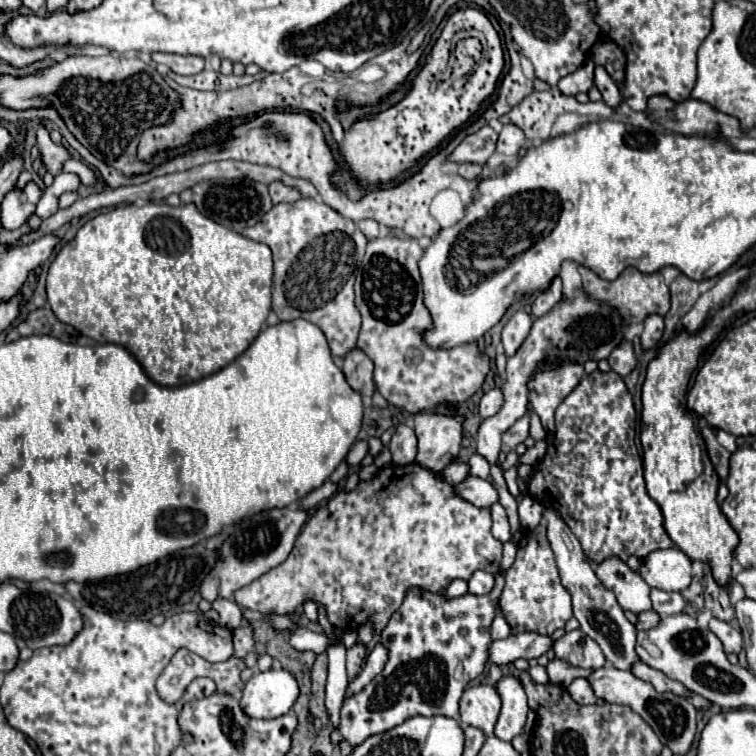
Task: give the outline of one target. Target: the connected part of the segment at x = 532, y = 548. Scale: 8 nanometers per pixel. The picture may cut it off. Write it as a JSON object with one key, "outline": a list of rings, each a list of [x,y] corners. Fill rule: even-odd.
{"outline":[[[537,527],[532,532],[527,532],[525,538],[527,544],[517,550],[517,558],[505,574],[505,588],[501,592],[499,606],[513,634],[537,632],[541,636],[551,636],[573,616],[571,595],[563,588],[557,574],[555,558],[547,540],[547,530]]]}

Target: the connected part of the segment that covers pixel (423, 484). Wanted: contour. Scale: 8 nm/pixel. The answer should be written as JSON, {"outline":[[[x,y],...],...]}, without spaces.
{"outline":[[[391,464],[381,468],[371,482],[359,482],[359,486],[351,494],[339,492],[325,508],[319,508],[303,526],[287,560],[259,576],[245,588],[239,588],[235,592],[235,602],[261,614],[285,614],[299,610],[299,606],[307,598],[313,598],[327,608],[329,622],[335,628],[351,630],[371,620],[375,626],[375,634],[379,634],[387,626],[391,614],[403,604],[411,588],[423,588],[427,592],[439,594],[455,578],[469,580],[475,570],[497,574],[501,550],[503,544],[491,534],[489,508],[477,508],[461,500],[459,496],[455,496],[453,486],[443,482],[439,474],[429,472],[419,464],[399,468]]]}

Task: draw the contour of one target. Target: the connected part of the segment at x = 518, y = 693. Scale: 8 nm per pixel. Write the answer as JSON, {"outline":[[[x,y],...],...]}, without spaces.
{"outline":[[[505,676],[497,682],[497,692],[501,696],[501,714],[495,724],[495,736],[499,740],[511,742],[515,736],[523,734],[529,704],[523,690],[523,684],[515,676]]]}

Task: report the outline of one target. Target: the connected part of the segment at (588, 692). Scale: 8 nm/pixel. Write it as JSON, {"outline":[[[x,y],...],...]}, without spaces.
{"outline":[[[585,678],[573,680],[567,690],[569,690],[569,694],[573,696],[573,700],[575,700],[577,704],[595,704],[595,702],[597,702],[597,698],[595,698],[595,694],[593,694],[593,690],[589,688],[589,682],[587,682]]]}

